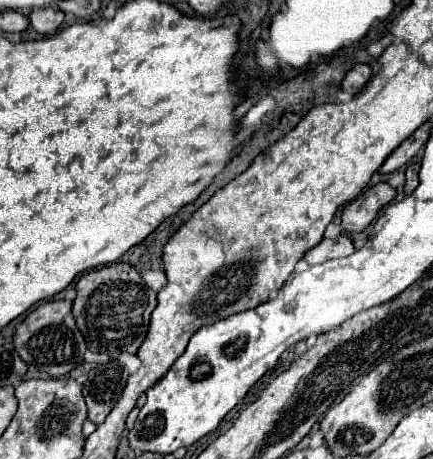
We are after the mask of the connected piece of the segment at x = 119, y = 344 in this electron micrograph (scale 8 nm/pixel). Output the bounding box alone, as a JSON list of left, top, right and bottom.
[73,263,157,357]

